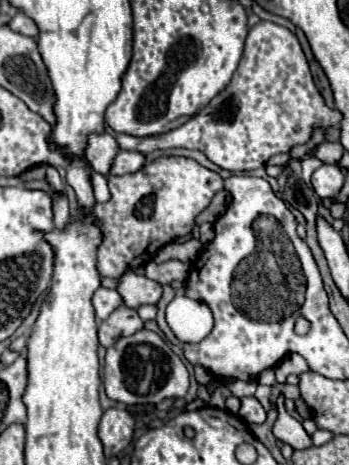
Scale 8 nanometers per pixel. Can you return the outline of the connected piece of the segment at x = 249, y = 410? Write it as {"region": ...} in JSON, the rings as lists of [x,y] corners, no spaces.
{"region":[[[241,397],[241,409],[239,417],[245,423],[263,423],[265,421],[265,409],[255,397]]]}

